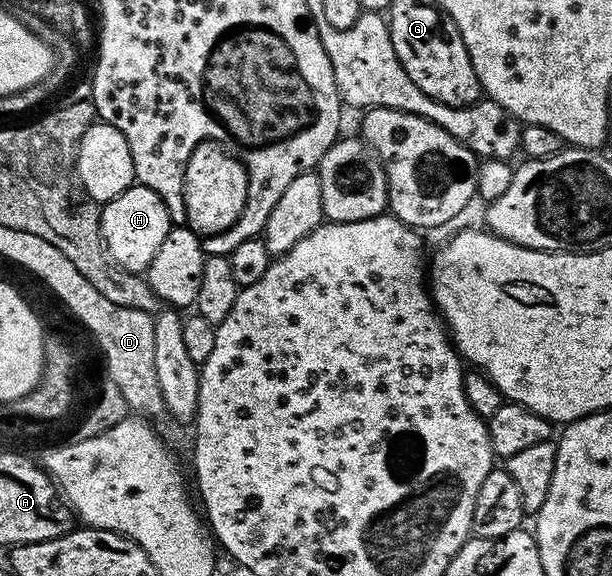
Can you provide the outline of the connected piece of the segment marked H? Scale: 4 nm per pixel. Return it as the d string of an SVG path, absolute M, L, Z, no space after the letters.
M132 184L125 192L121 192L121 196L106 203L99 219L103 242L107 245L112 262L134 274L143 274L146 271L157 248L161 248L161 240L165 240L173 225L161 196L157 196L157 192L153 192L148 186L138 184Z

